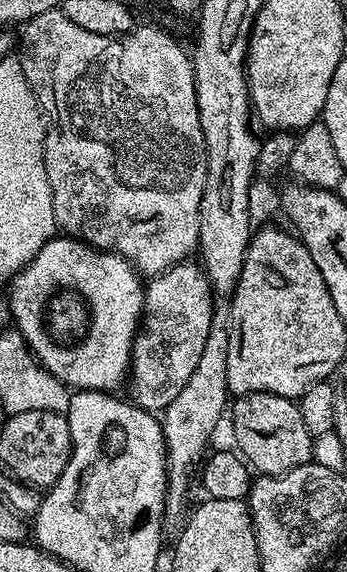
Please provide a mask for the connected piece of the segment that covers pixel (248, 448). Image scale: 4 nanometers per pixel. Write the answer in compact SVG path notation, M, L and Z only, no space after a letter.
M271 392L243 394L232 403L231 414L232 410L236 449L258 475L286 474L291 468L313 461L314 437L303 425L303 416L299 416L294 399Z

